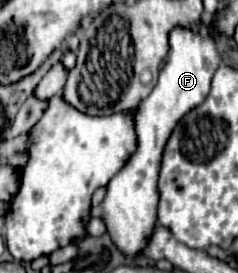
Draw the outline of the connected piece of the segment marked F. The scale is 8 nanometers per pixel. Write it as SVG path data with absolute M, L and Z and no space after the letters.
M177 27L169 35L169 59L159 73L159 81L149 97L145 97L135 111L135 135L137 147L133 155L125 161L125 165L111 177L107 183L107 193L103 203L93 209L93 215L103 219L107 231L115 243L115 247L125 257L141 255L153 235L157 225L157 203L159 203L159 159L163 155L163 147L171 137L171 131L179 123L179 119L195 109L207 97L211 89L211 77L219 67L217 53L217 37L209 27L203 33L193 33L189 29Z

